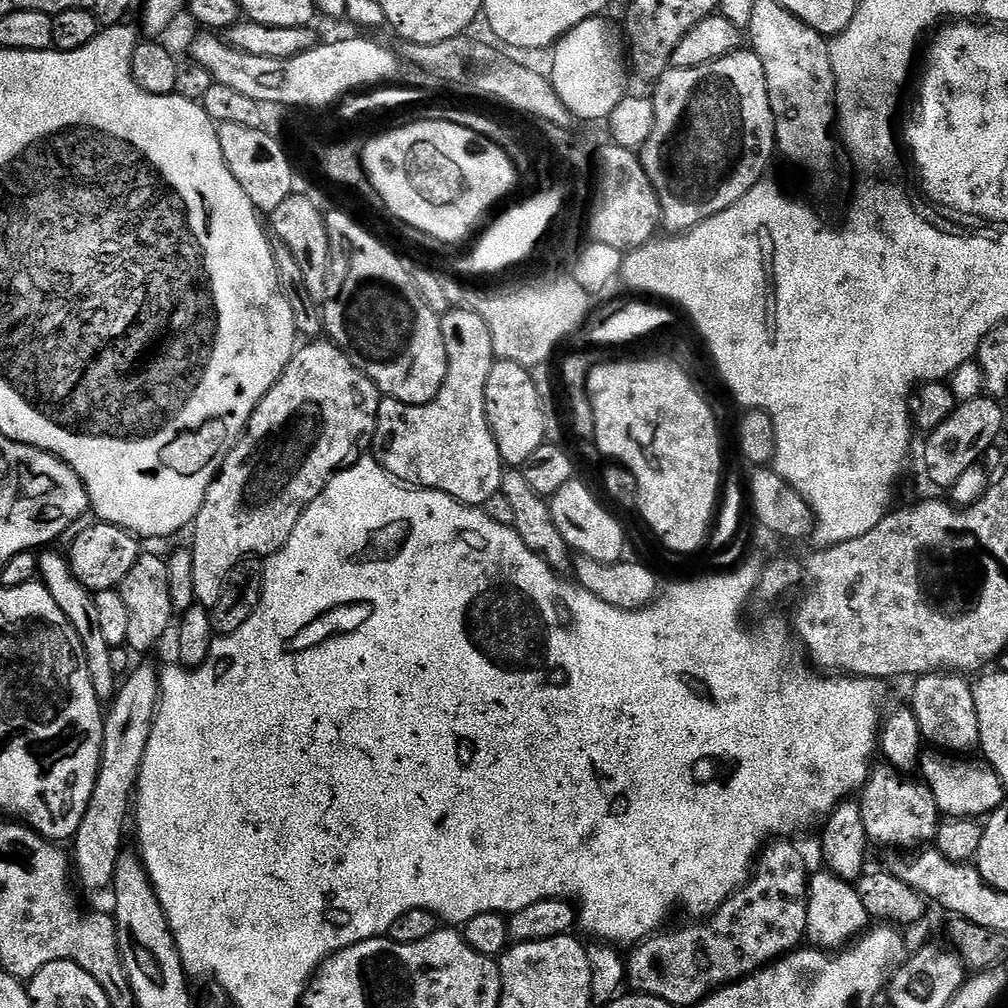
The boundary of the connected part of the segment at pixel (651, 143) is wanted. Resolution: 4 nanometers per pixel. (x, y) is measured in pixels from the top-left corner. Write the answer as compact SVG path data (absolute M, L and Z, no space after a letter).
M737 50L714 62L706 62L702 66L694 66L693 68L669 67L668 71L655 81L653 88L656 89L650 92L650 99L654 110L654 122L644 145L638 150L638 155L646 170L646 178L650 178L660 199L660 219L663 227L665 229L668 227L669 233L683 234L701 224L706 218L734 206L734 202L741 200L752 187L765 179L764 171L767 170L772 156L774 157L776 147L776 115L770 106L770 90L766 86L766 70L762 70L762 58L758 58L758 54L751 50Z

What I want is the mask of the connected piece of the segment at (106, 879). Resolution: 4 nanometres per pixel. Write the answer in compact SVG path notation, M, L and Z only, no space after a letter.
M144 664L134 669L125 680L123 677L114 699L103 713L104 733L94 794L70 844L70 860L74 865L75 879L78 884L80 879L81 886L92 892L100 892L103 888L105 891L111 885L120 853L125 851L124 823L130 820L130 805L140 782L142 758L150 742L159 706L160 674L157 665Z

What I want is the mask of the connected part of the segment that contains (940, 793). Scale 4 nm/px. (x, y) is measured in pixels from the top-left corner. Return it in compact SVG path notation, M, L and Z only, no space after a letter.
M936 750L925 751L919 759L918 772L924 775L921 776L923 783L934 794L934 802L945 817L958 820L984 818L1005 803L1006 785L1000 781L992 765L979 759L968 759L972 758L945 758Z

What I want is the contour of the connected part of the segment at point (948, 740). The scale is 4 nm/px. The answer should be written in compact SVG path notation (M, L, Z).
M951 671L930 672L927 676L921 676L915 681L912 688L912 702L910 709L917 718L920 733L933 749L944 754L968 754L980 747L980 727L978 726L978 714L976 703L972 693L973 685L967 684L965 677L960 674L953 674Z

